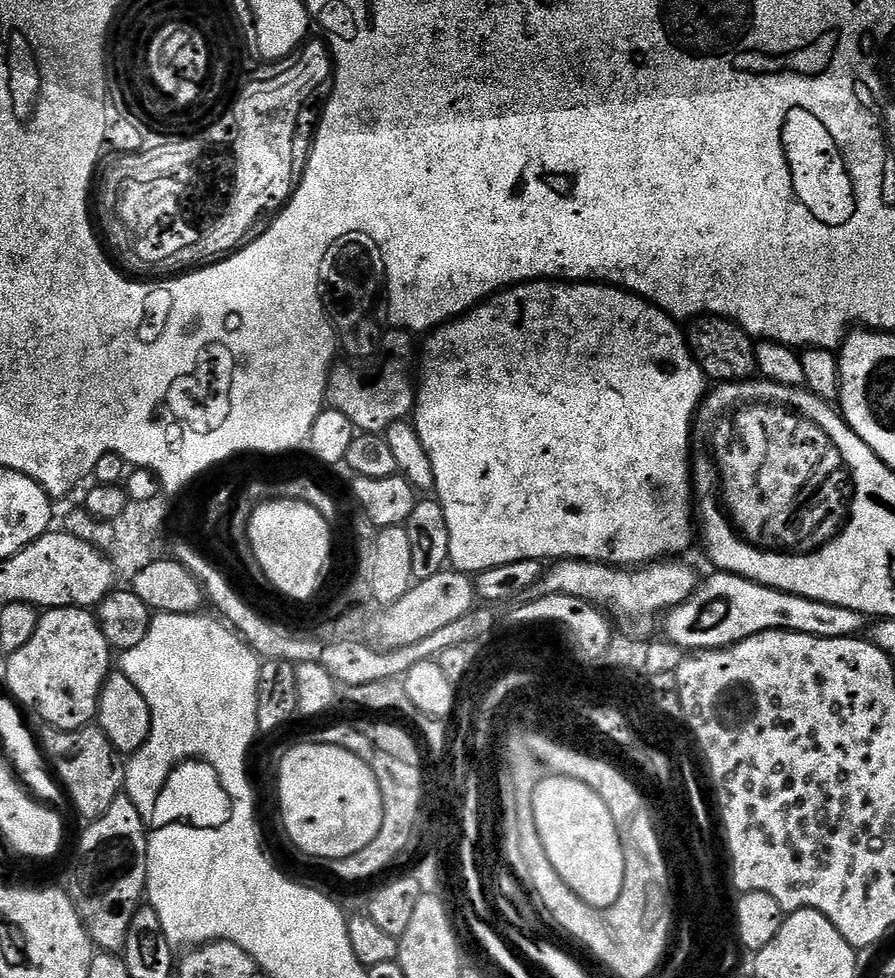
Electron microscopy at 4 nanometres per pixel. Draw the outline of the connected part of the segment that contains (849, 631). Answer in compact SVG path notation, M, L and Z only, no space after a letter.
M719 570L711 573L699 581L694 590L694 594L690 594L690 598L686 598L686 602L682 602L678 606L668 609L664 620L664 632L666 640L670 643L678 645L683 650L707 650L710 648L729 648L731 644L742 642L746 638L750 638L754 634L762 634L770 630L786 630L787 632L801 632L802 634L810 634L814 638L853 638L859 637L860 632L866 623L864 613L858 610L850 610L846 606L834 606L830 602L818 602L810 598L802 598L798 594L790 594L789 592L779 592L776 588L770 586L762 586L753 580L747 580L741 576L735 576L729 572Z

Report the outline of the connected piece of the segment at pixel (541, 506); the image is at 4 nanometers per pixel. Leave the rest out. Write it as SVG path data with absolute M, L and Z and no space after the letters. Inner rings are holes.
M530 280L530 281L527 281L527 282L525 282L525 283L522 283L522 284L514 284L514 285L512 285L512 287L510 287L510 288L505 288L505 289L504 289L504 291L502 291L502 292L498 292L498 293L496 293L496 295L494 295L494 296L489 296L489 297L488 297L488 299L486 299L486 300L483 300L483 301L482 301L482 303L480 303L480 304L477 304L477 305L476 305L476 307L475 307L475 308L471 308L471 309L470 309L470 311L468 311L468 312L465 312L465 313L464 313L464 315L463 315L463 316L458 316L458 317L456 317L456 319L454 319L454 320L449 320L449 321L448 321L448 323L446 323L446 324L441 324L441 325L440 325L440 327L439 327L439 328L437 328L437 329L435 329L435 331L433 331L433 332L432 332L432 333L431 333L431 335L429 335L429 336L428 336L428 337L427 337L427 339L425 339L425 340L428 340L428 339L429 339L429 340L428 340L428 341L426 341L426 342L425 342L425 344L424 344L424 352L423 352L423 348L422 348L422 355L421 355L421 356L420 356L420 357L419 357L419 360L418 360L418 383L417 383L417 384L416 384L416 385L415 385L415 388L414 388L414 389L415 389L415 392L416 392L416 400L415 400L415 403L414 403L414 411L413 411L413 413L412 413L412 415L411 415L411 417L410 417L410 420L411 420L411 423L412 423L412 424L413 424L413 425L414 425L414 427L415 427L415 430L416 430L416 433L417 433L417 434L418 434L418 438L419 438L419 439L420 439L420 441L421 441L421 442L422 442L422 446L426 446L426 454L427 454L427 455L428 455L428 457L429 457L429 458L430 458L430 466L432 466L432 467L433 467L433 468L434 468L434 496L435 496L435 499L437 499L437 500L439 500L439 501L440 501L440 505L441 505L441 506L442 506L442 514L446 514L446 530L447 530L447 531L448 531L448 559L449 559L449 561L450 561L450 564L451 564L451 567L452 567L452 568L453 568L453 569L455 569L455 571L457 571L457 572L463 572L463 573L465 573L465 574L475 574L475 573L478 573L478 572L481 572L481 571L482 571L482 570L490 570L490 569L491 569L491 568L493 568L493 567L494 567L494 566L506 566L506 562L518 562L518 561L519 561L519 560L539 560L539 561L541 561L541 562L555 562L555 561L557 561L557 560L591 560L591 561L592 561L592 563L594 563L594 564L610 564L610 565L613 565L613 566L639 566L639 565L641 565L641 564L651 564L651 563L653 563L653 562L655 562L655 561L658 561L658 560L663 560L663 559L665 559L665 558L680 558L680 557L683 557L683 556L684 556L684 555L685 555L685 554L684 554L684 553L683 553L683 552L684 552L684 551L686 551L686 550L687 550L687 548L688 548L688 547L690 547L690 546L691 546L691 544L692 544L692 536L693 536L693 540L694 540L694 481L693 481L693 479L692 479L692 461L691 461L691 459L692 459L692 422L693 422L693 419L694 419L694 417L695 417L695 414L696 414L696 409L697 409L697 408L699 408L699 407L700 407L700 402L701 402L701 400L703 400L703 399L704 399L704 397L705 397L705 395L706 395L706 387L705 387L705 388L704 388L704 384L705 384L705 385L706 385L706 377L705 377L705 375L704 375L704 371L703 371L703 370L701 370L701 368L700 368L700 363L699 363L699 362L698 362L698 361L696 361L696 358L695 358L695 355L694 355L694 353L693 353L693 351L692 351L692 349L691 349L691 347L690 347L690 344L689 344L689 341L688 341L688 340L687 340L687 339L686 339L686 336L685 336L685 333L684 333L684 336L683 336L683 334L682 334L682 333L680 333L680 328L679 328L679 327L680 327L680 328L681 328L681 325L680 325L680 324L679 324L679 323L677 323L677 321L676 321L676 320L675 320L675 319L673 319L673 317L671 317L671 316L669 316L669 315L668 315L668 313L666 313L666 312L664 312L664 311L663 311L663 310L661 310L661 308L658 308L658 307L656 307L656 305L655 305L655 304L650 304L650 303L648 303L648 301L646 301L646 300L642 300L642 299L640 299L640 297L638 297L638 296L633 296L633 295L632 295L632 293L630 293L630 292L625 292L625 291L624 291L624 289L623 289L623 288L618 288L618 287L615 287L615 286L609 286L609 285L607 285L607 284L601 284L601 283L599 283L599 282L557 282L557 281L555 281L555 280Z

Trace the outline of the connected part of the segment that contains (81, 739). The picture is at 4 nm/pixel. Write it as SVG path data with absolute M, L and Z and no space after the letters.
M47 726L41 727L41 729L41 732L38 732L38 747L45 761L50 765L51 771L53 768L57 778L64 783L64 788L68 791L68 796L72 799L77 814L85 816L85 821L88 822L104 816L106 810L110 810L110 802L114 802L114 798L121 796L124 788L126 764L121 753L116 751L114 745L106 738L106 734L96 726L79 728L73 732L62 732L58 728Z

